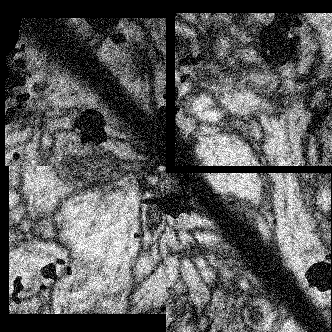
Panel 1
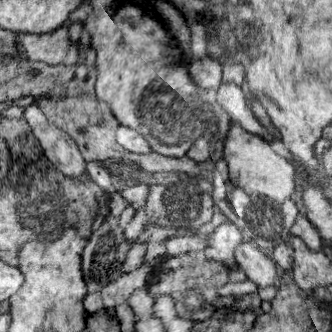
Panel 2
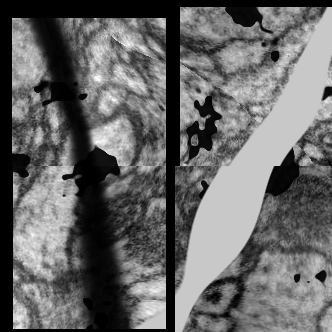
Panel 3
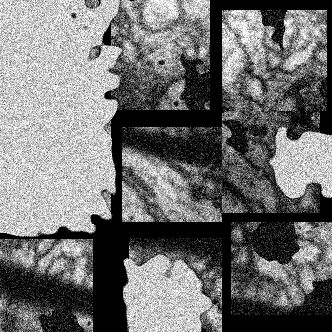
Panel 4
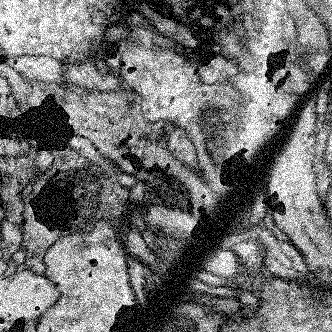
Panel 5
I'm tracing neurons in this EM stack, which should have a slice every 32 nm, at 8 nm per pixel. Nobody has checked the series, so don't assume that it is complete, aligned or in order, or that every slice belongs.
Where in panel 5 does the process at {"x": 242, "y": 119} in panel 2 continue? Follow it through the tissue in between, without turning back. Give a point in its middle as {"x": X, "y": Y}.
{"x": 245, "y": 82}

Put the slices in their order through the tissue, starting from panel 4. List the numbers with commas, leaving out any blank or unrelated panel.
4, 3, 5, 1, 2

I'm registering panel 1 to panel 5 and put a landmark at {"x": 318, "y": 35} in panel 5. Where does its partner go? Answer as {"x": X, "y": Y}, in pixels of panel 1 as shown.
{"x": 314, "y": 48}

